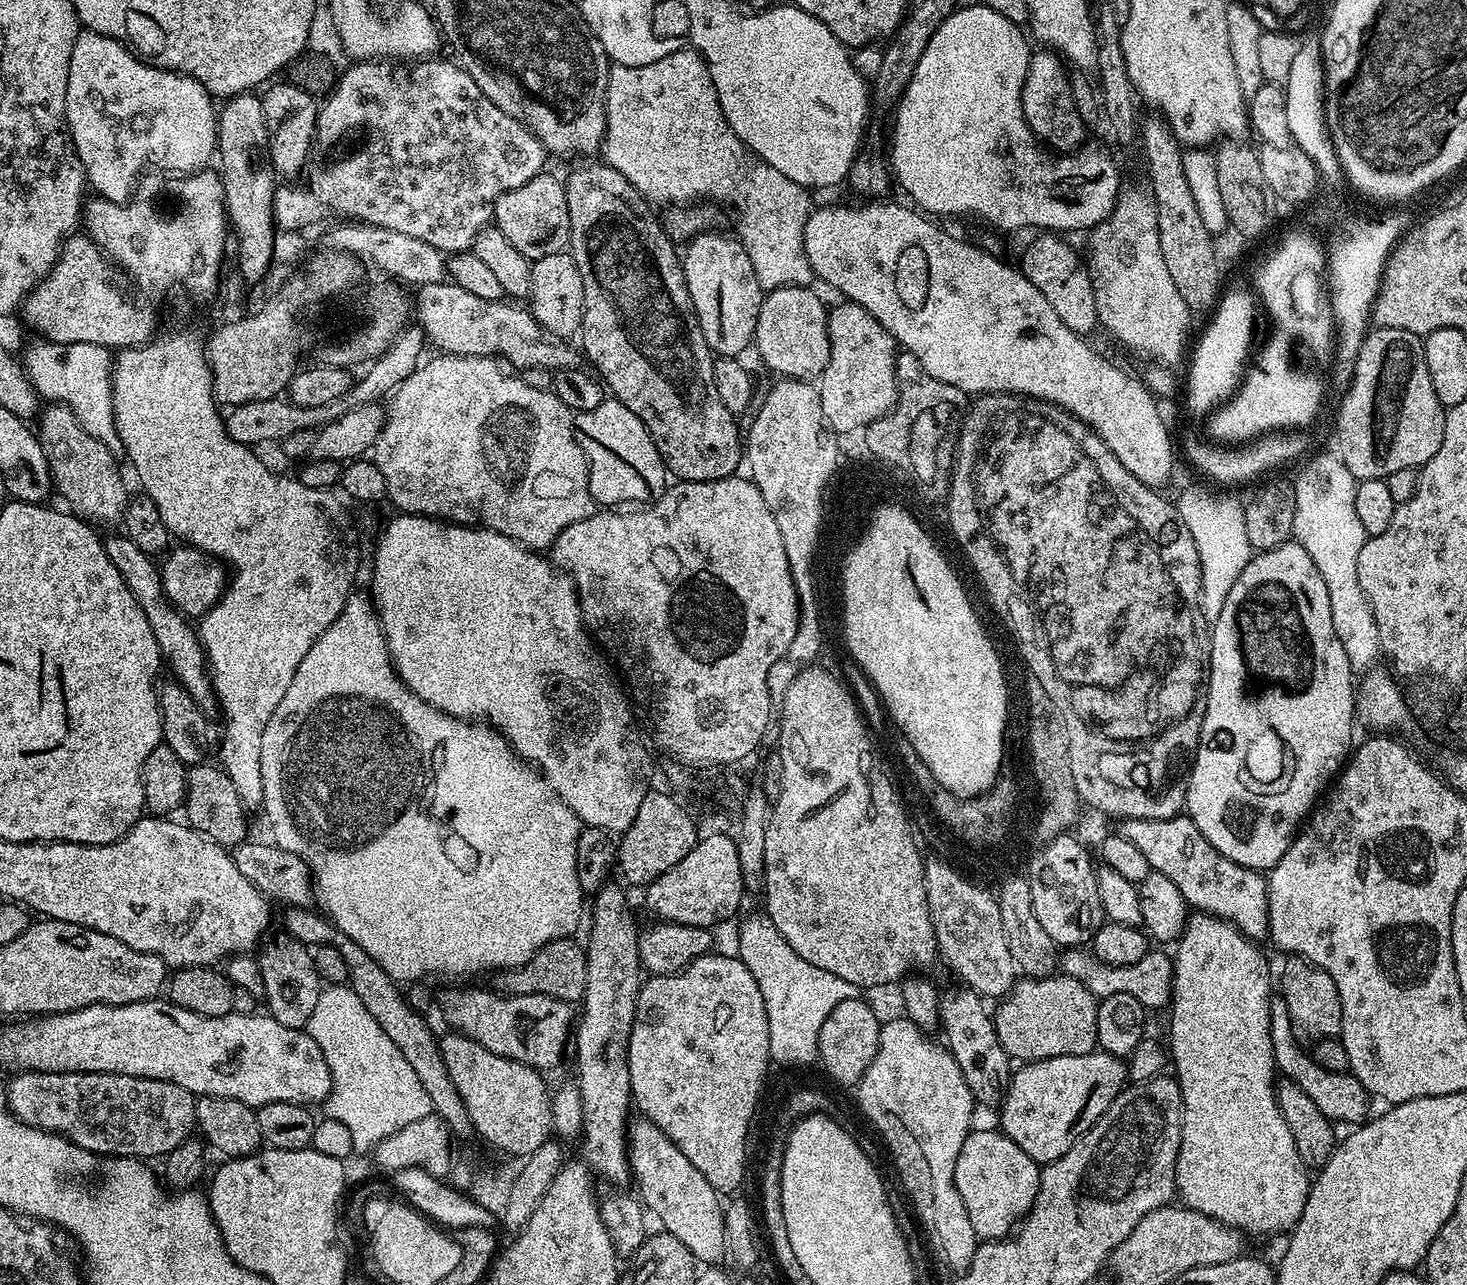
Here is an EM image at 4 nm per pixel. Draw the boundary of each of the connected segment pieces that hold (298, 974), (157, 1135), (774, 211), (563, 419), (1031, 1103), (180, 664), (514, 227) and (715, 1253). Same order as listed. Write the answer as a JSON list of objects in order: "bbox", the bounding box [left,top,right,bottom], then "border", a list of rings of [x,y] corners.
[{"bbox":[258,934,322,1028],"border":[[[280,934],[277,940],[270,940],[259,949],[260,954],[258,952],[265,987],[262,1000],[264,1004],[268,1003],[267,1015],[282,1022],[282,1026],[304,1028],[310,1014],[314,1014],[314,1005],[318,1003],[322,987],[318,970],[314,970],[314,958],[307,944],[300,944],[287,934]]]},{"bbox":[6,1072,197,1158],"border":[[[17,1072],[11,1079],[6,1085],[8,1108],[16,1119],[32,1128],[65,1136],[70,1143],[87,1152],[94,1152],[100,1158],[164,1158],[189,1139],[196,1128],[197,1097],[174,1082],[109,1072]]]},{"bbox":[603,48,814,288],"border":[[[683,48],[637,68],[612,64],[608,69],[608,87],[604,90],[604,113],[603,163],[618,170],[645,200],[653,205],[688,204],[705,196],[708,199],[705,201],[729,204],[736,211],[735,235],[746,254],[750,254],[750,266],[754,266],[761,288],[802,288],[813,283],[812,267],[804,249],[806,218],[814,207],[814,201],[808,197],[809,189],[790,182],[786,174],[778,174],[778,170],[757,160],[732,133],[722,114],[708,64],[699,52]]]},{"bbox":[370,354,598,550],"border":[[[447,354],[433,355],[433,360],[425,359],[417,368],[410,374],[410,378],[403,380],[398,388],[392,392],[390,401],[392,405],[387,406],[386,415],[383,417],[383,424],[380,433],[377,436],[376,443],[370,449],[371,459],[376,461],[378,470],[382,470],[382,478],[386,478],[386,490],[388,491],[387,499],[393,500],[397,504],[399,511],[404,514],[415,514],[418,516],[430,516],[441,522],[450,524],[463,524],[465,526],[475,526],[478,528],[488,528],[491,532],[502,534],[506,538],[516,541],[518,544],[524,545],[529,550],[548,550],[551,549],[552,543],[558,538],[558,534],[562,534],[562,530],[566,530],[566,526],[574,526],[574,522],[582,522],[597,511],[598,505],[592,499],[590,494],[590,482],[588,481],[588,460],[584,456],[584,451],[580,448],[580,443],[576,441],[576,434],[572,426],[573,413],[566,407],[561,400],[556,397],[556,393],[549,390],[547,387],[535,388],[532,384],[527,384],[524,380],[519,380],[519,375],[503,377],[495,366],[495,359],[491,356],[450,356]]]},{"bbox":[998,1050,1127,1164],"border":[[[1099,1050],[1081,1056],[1059,1056],[1021,1063],[1013,1071],[1004,1099],[998,1108],[999,1131],[1010,1137],[1018,1146],[1022,1146],[1022,1150],[1026,1150],[1026,1154],[1030,1154],[1030,1158],[1034,1158],[1037,1164],[1049,1164],[1062,1158],[1062,1154],[1066,1154],[1066,1150],[1070,1150],[1070,1146],[1074,1146],[1074,1142],[1078,1142],[1078,1138],[1086,1134],[1086,1130],[1090,1130],[1094,1122],[1098,1122],[1098,1118],[1102,1118],[1116,1095],[1124,1091],[1127,1080],[1127,1063],[1119,1056]]]},{"bbox":[103,534,217,714],"border":[[[126,534],[120,536],[103,537],[106,554],[110,554],[110,562],[122,574],[122,582],[130,586],[138,606],[142,606],[142,614],[146,614],[146,622],[150,622],[150,630],[154,630],[154,638],[160,647],[163,663],[173,672],[175,683],[182,685],[198,702],[198,706],[204,713],[212,714],[217,711],[216,692],[212,689],[212,677],[208,667],[208,655],[204,653],[204,647],[200,641],[199,631],[190,625],[189,617],[179,613],[172,607],[171,601],[166,598],[162,578],[157,561],[149,553],[138,550],[134,542]]]},{"bbox":[494,175,570,262],"border":[[[548,175],[530,178],[530,182],[502,194],[496,199],[494,209],[495,227],[510,241],[514,250],[518,250],[532,262],[546,258],[546,254],[565,251],[569,247],[570,222],[564,185],[559,179],[556,181]]]},{"bbox":[628,1118,725,1266],"border":[[[637,1118],[628,1126],[628,1166],[631,1179],[634,1184],[636,1180],[637,1186],[640,1187],[640,1192],[638,1191],[640,1203],[651,1215],[653,1212],[660,1219],[659,1227],[674,1238],[678,1238],[678,1242],[682,1242],[686,1250],[690,1250],[690,1254],[697,1262],[703,1262],[708,1266],[715,1265],[719,1261],[716,1259],[720,1256],[720,1250],[722,1254],[722,1245],[725,1243],[725,1209],[720,1208],[721,1197],[716,1189],[710,1186],[710,1182],[702,1178],[694,1162],[690,1162],[690,1158],[686,1158],[686,1154],[682,1154],[682,1150],[678,1150],[678,1146],[674,1146],[670,1138],[666,1138],[663,1130],[654,1126],[654,1122]]]}]

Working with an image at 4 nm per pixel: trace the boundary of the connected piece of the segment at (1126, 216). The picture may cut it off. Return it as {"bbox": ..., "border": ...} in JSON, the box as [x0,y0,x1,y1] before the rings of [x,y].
{"bbox":[1086,187,1190,366],"border":[[[1121,187],[1116,196],[1116,205],[1110,214],[1095,228],[1091,229],[1088,240],[1086,265],[1093,284],[1096,318],[1099,327],[1105,328],[1118,343],[1156,366],[1173,366],[1186,356],[1184,343],[1188,340],[1188,316],[1190,309],[1178,294],[1170,270],[1166,270],[1166,258],[1162,258],[1162,242],[1158,242],[1158,214],[1151,191],[1144,188]]]}

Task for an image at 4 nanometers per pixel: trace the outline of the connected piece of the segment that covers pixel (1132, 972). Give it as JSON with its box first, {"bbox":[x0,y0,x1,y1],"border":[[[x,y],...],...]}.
{"bbox":[1058,946,1172,1010],"border":[[[1068,946],[1059,953],[1058,968],[1063,975],[1074,978],[1097,998],[1110,994],[1131,994],[1138,998],[1146,1010],[1169,1007],[1172,995],[1172,956],[1169,953],[1149,950],[1146,958],[1134,962],[1134,966],[1110,966],[1096,957],[1096,953],[1084,946]]]}

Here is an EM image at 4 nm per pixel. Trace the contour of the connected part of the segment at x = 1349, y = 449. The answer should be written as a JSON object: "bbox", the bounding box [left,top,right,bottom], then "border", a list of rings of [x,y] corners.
{"bbox":[1334,327,1446,481],"border":[[[1373,327],[1362,342],[1352,384],[1334,416],[1340,460],[1357,481],[1383,480],[1385,476],[1394,474],[1394,470],[1419,470],[1434,458],[1438,446],[1442,446],[1442,430],[1446,430],[1445,411],[1444,405],[1438,402],[1438,394],[1434,394],[1430,370],[1426,370],[1423,339],[1406,330]]]}

